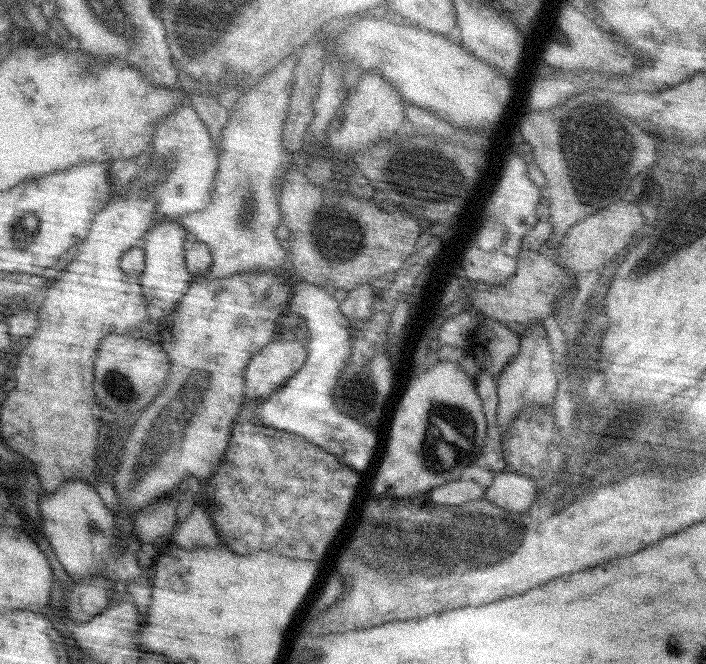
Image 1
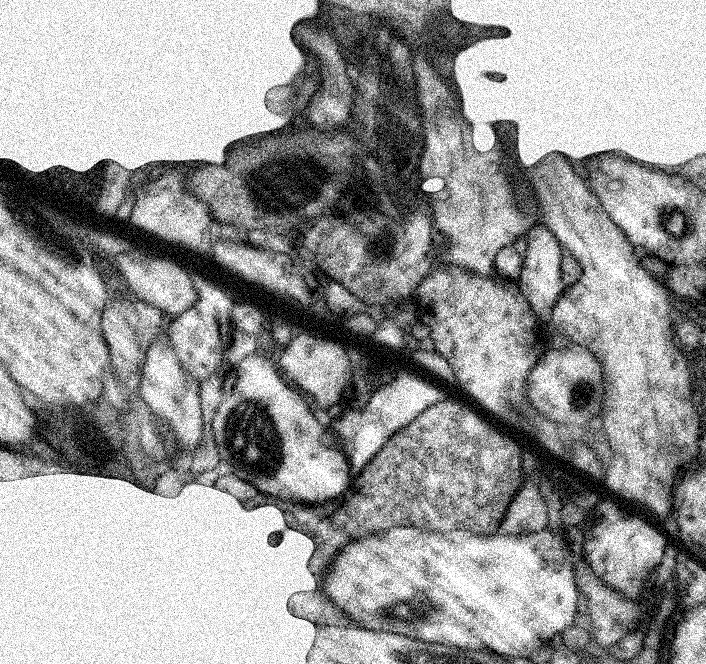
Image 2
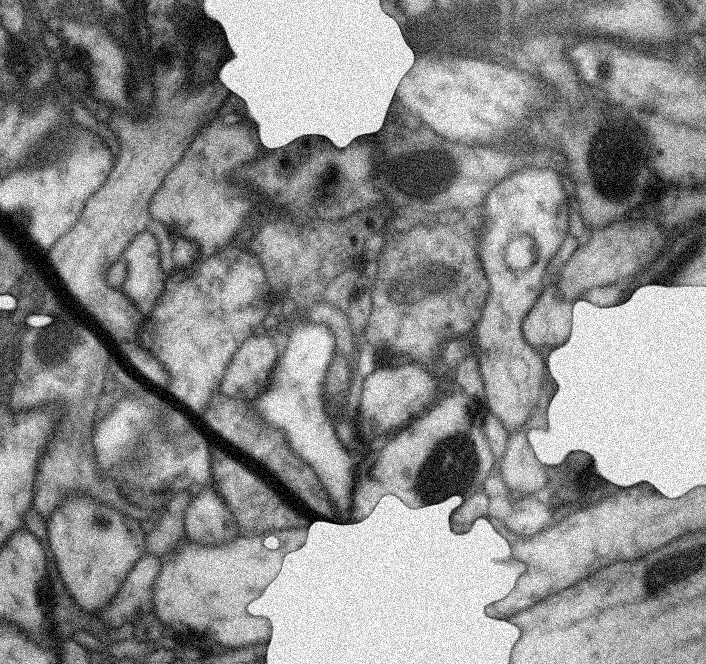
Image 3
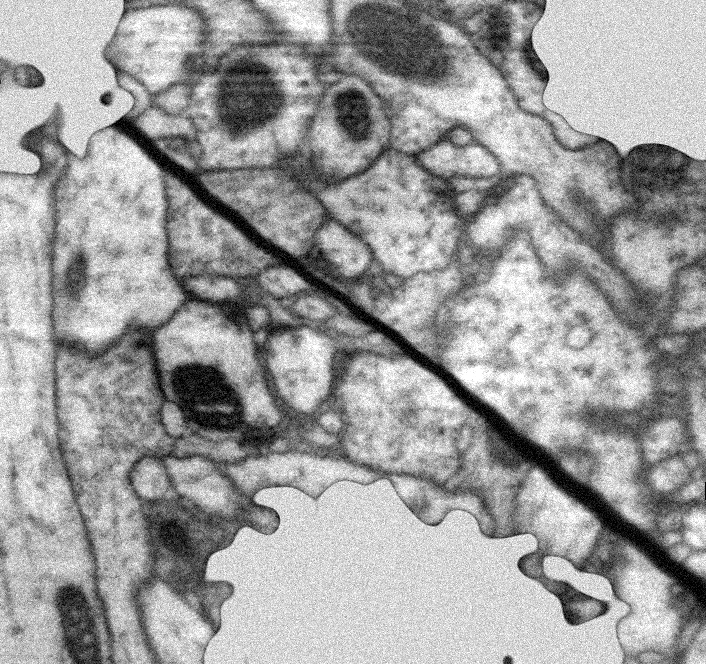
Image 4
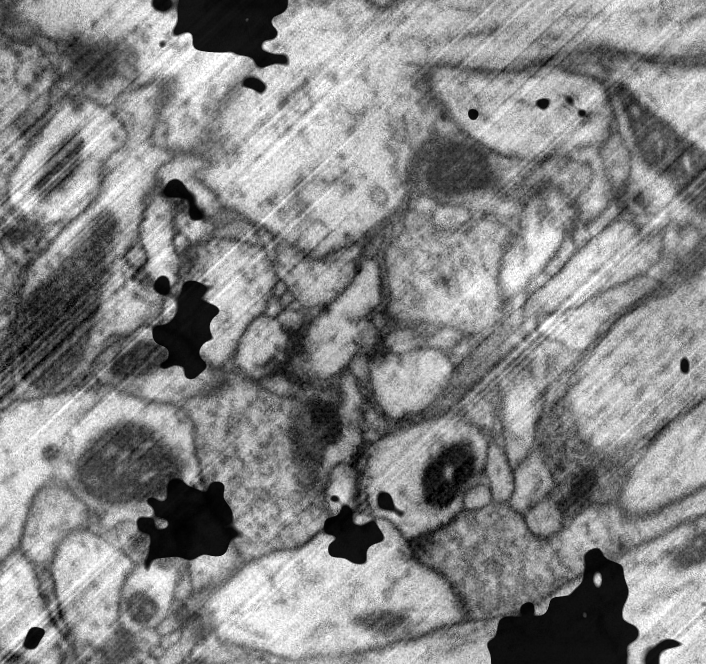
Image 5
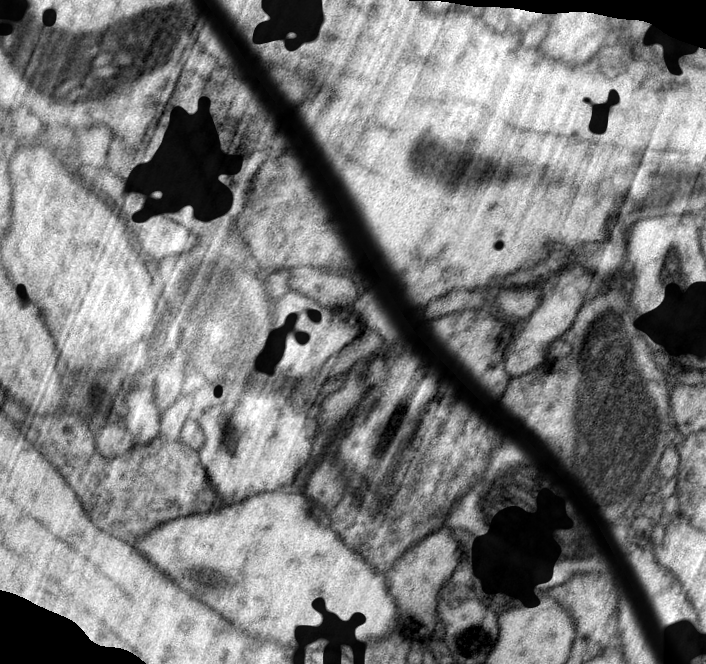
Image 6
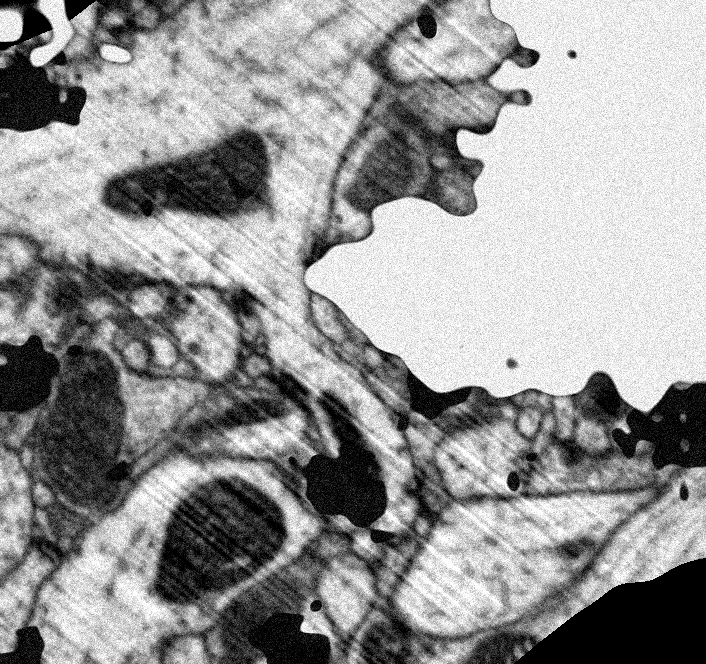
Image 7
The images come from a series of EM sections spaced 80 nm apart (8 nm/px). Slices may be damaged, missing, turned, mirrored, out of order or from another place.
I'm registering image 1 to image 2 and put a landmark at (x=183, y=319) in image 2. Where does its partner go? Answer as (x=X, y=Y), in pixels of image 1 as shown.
(x=515, y=335)

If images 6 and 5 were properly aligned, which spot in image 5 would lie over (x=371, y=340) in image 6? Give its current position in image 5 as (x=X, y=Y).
(x=356, y=369)

